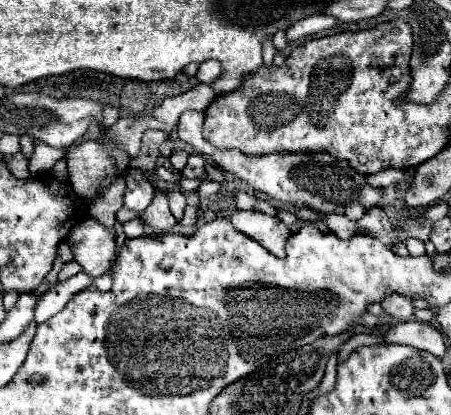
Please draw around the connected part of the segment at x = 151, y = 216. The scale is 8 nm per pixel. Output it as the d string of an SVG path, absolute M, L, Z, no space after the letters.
M156 191L154 198L152 198L150 208L143 212L144 216L138 216L138 218L152 227L155 233L168 232L176 224L176 218L170 212L168 198L166 198L164 192Z

